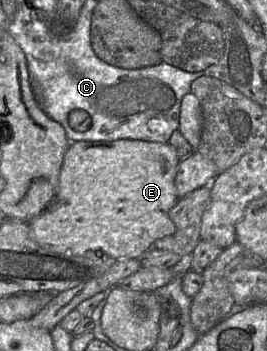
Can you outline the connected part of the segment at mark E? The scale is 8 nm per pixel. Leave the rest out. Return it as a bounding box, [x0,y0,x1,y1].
[28,139,180,260]

